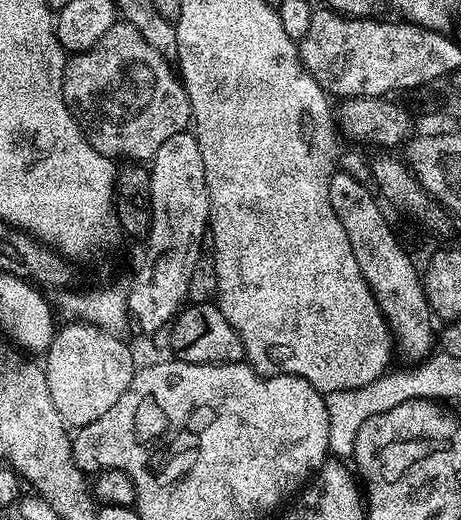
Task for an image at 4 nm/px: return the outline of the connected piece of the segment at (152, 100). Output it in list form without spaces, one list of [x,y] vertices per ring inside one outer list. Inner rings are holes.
[[[116,22],[95,46],[75,53],[65,63],[62,87],[64,101],[76,119],[84,123],[84,135],[92,148],[104,156],[125,156],[123,159],[128,162],[151,161],[152,156],[158,154],[158,146],[162,146],[166,138],[174,138],[174,134],[185,131],[193,119],[188,95],[173,65],[146,42],[134,26],[123,22]]]

